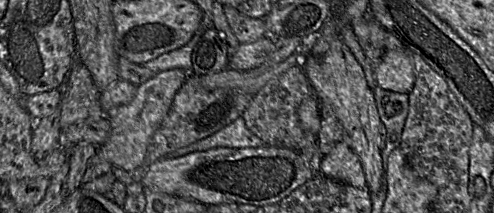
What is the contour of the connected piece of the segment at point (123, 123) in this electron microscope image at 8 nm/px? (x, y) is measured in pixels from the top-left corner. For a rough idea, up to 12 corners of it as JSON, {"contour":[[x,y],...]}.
{"contour":[[174,68],[137,85],[106,114],[97,154],[127,171],[145,169],[152,136],[186,78]]}

